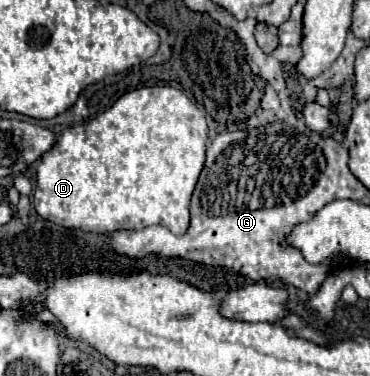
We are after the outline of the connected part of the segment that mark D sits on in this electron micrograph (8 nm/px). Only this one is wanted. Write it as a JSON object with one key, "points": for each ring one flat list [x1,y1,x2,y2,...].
{"points":[[152,86,124,94,104,114,86,124,66,128,56,144,42,156,36,176,36,212,62,226,90,234,112,234,118,230,142,230,162,224,174,234,184,234,190,226,190,196,204,166,208,126,204,114,178,88]]}

